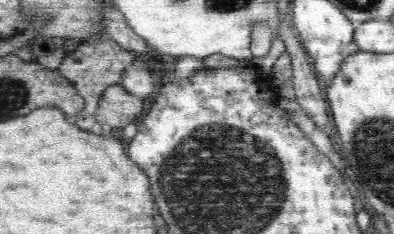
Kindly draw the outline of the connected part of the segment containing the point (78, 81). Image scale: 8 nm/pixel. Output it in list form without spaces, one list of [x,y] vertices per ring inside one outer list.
[[[90,38],[90,41],[81,43],[75,51],[66,54],[57,70],[75,86],[84,99],[84,108],[76,115],[76,124],[82,130],[97,135],[102,133],[102,124],[98,123],[95,117],[100,97],[107,86],[119,83],[123,70],[133,63],[143,63],[143,61],[107,38]]]

